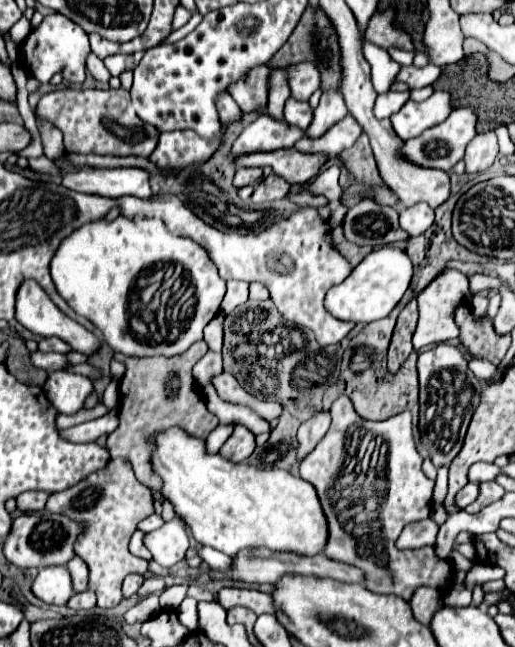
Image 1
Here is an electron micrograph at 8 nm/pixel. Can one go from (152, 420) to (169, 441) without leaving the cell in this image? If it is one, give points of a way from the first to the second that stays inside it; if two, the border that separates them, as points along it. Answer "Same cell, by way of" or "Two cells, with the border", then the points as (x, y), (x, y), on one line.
Two cells, with the border (152, 463), (154, 448), (156, 448), (155, 439), (158, 434), (176, 427), (181, 428), (187, 435), (197, 438)

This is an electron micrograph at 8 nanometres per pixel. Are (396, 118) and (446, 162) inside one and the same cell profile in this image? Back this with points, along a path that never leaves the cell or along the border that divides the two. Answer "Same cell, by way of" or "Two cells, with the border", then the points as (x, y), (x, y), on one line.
Two cells, with the border (406, 142), (409, 139), (420, 137), (426, 130), (445, 121), (453, 109)

